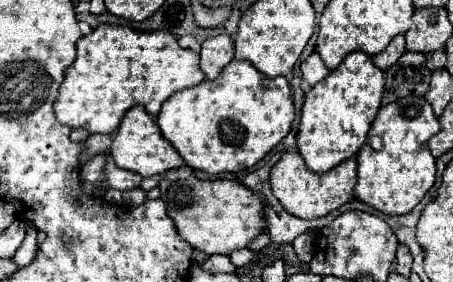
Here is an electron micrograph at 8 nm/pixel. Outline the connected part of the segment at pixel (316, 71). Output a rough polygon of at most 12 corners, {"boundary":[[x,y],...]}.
{"boundary":[[313,52],[301,62],[303,80],[313,86],[331,70],[321,56]]}

